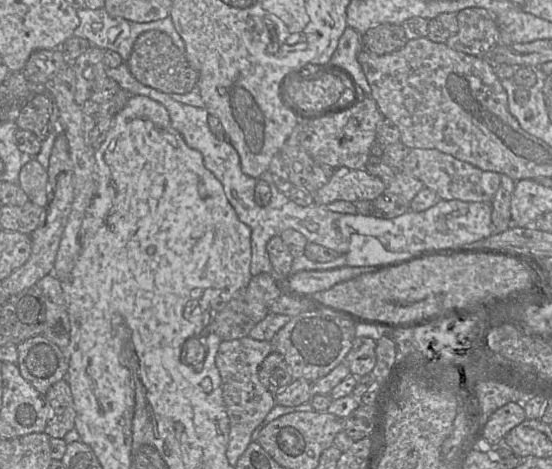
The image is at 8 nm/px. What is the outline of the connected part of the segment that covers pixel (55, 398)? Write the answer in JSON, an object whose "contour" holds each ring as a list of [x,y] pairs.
{"contour":[[[66,379],[50,386],[45,397],[51,407],[51,414],[44,432],[51,438],[64,438],[75,428],[76,411],[71,388]]]}

